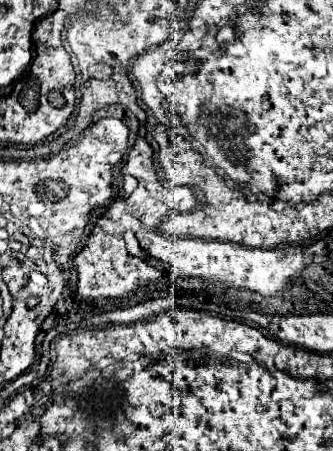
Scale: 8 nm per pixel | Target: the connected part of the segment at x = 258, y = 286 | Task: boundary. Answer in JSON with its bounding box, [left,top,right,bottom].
[74,136,312,299]

